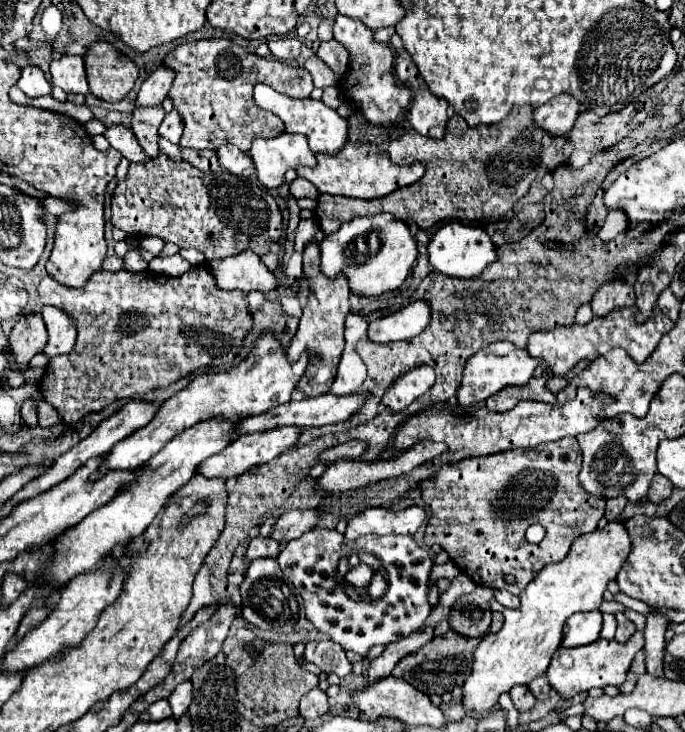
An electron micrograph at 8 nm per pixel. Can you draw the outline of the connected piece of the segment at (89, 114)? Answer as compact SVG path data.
M69 101L57 103L57 109L55 109L55 111L63 113L63 115L67 115L67 117L79 121L79 123L87 123L87 121L95 119L93 111L91 111L87 105L73 105L73 103L69 103Z

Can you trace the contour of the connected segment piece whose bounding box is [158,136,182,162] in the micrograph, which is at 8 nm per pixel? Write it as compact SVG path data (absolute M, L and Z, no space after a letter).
M159 137L158 145L160 150L174 161L182 161L181 151L178 145L170 143L167 139Z

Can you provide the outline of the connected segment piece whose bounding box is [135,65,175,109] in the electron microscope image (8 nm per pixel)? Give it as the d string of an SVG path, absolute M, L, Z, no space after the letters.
M157 67L157 71L153 71L149 75L149 79L141 85L137 99L135 99L135 107L155 107L161 105L163 99L167 97L167 91L173 83L173 71L167 67Z

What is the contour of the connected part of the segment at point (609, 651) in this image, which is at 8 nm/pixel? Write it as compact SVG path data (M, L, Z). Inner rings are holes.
M635 633L627 643L617 643L617 641L607 641L599 639L591 645L575 647L575 649L563 649L559 647L555 651L555 657L549 663L547 669L547 681L551 689L555 689L563 699L571 699L577 693L589 691L591 687L607 687L607 685L621 685L625 681L625 675L629 671L629 665L635 657L637 651L643 649L643 633Z

